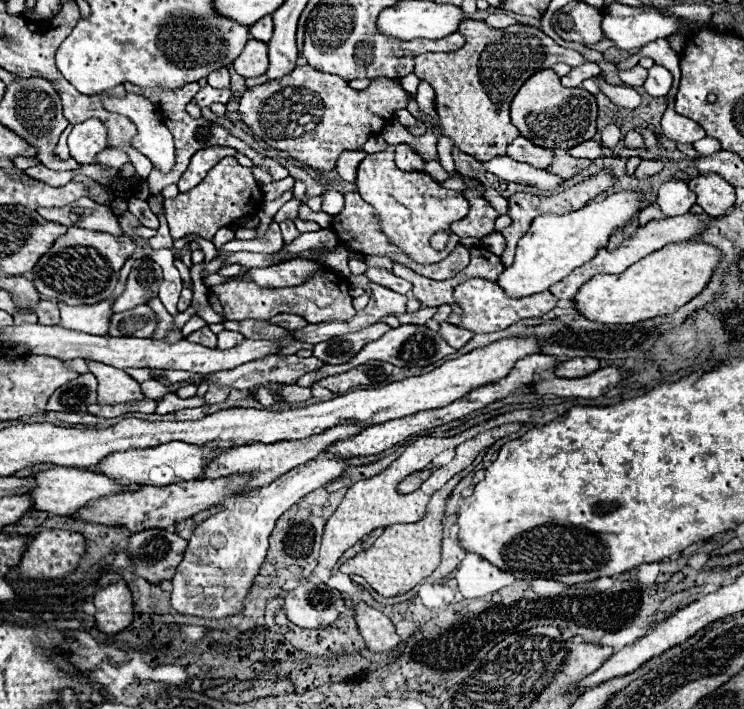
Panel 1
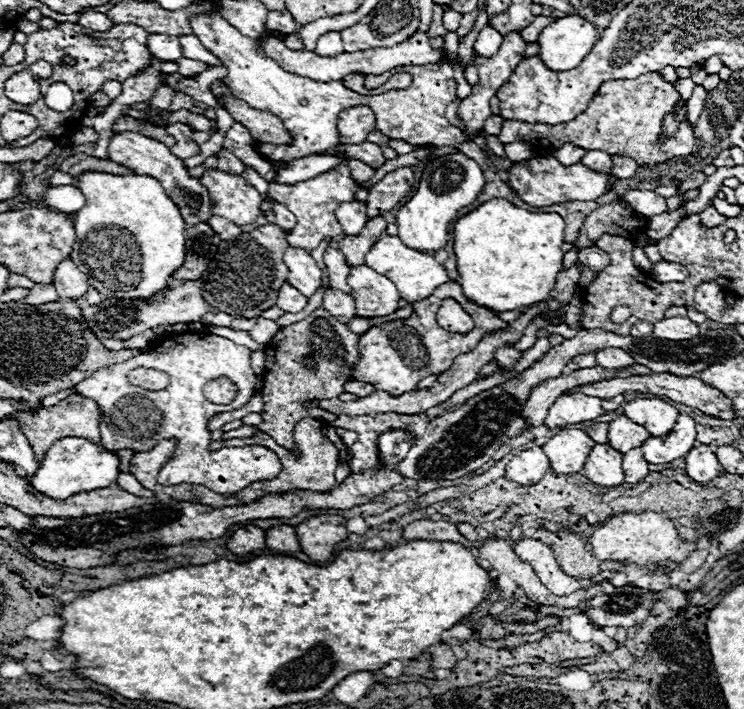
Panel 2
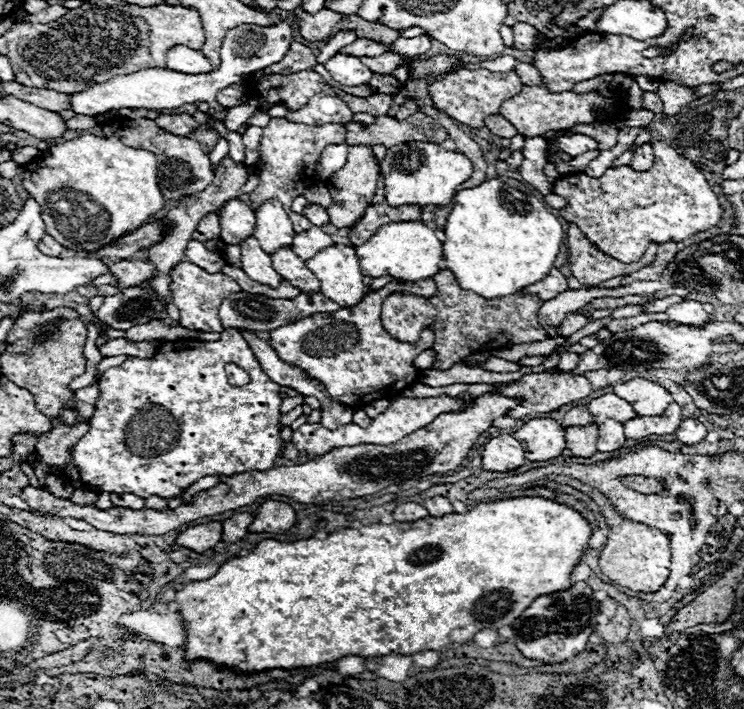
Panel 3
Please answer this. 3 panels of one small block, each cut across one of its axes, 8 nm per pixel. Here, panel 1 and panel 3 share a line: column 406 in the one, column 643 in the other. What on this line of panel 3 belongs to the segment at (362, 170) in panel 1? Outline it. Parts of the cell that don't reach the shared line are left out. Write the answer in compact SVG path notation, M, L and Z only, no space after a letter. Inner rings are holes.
M654 142L652 148L654 148L654 164L646 172L636 172L630 166L618 166L608 168L600 178L590 178L584 176L584 172L578 172L562 176L552 184L554 186L552 192L568 200L568 208L560 210L560 216L566 218L570 224L578 224L578 228L586 234L586 238L594 240L596 248L600 248L604 254L614 256L624 264L638 262L650 244L664 244L670 240L680 244L692 238L694 234L706 232L708 228L716 226L724 214L724 208L718 196L714 194L712 186L708 184L704 174L694 164L690 164L690 160L674 152L666 142Z

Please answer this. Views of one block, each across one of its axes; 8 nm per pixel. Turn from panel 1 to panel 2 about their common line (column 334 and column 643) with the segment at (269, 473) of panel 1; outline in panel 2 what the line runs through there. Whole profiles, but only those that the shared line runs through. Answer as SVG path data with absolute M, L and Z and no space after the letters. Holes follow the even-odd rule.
M624 414L612 420L608 428L608 444L622 454L628 452L630 448L638 448L648 436L650 434L644 426L628 420Z

